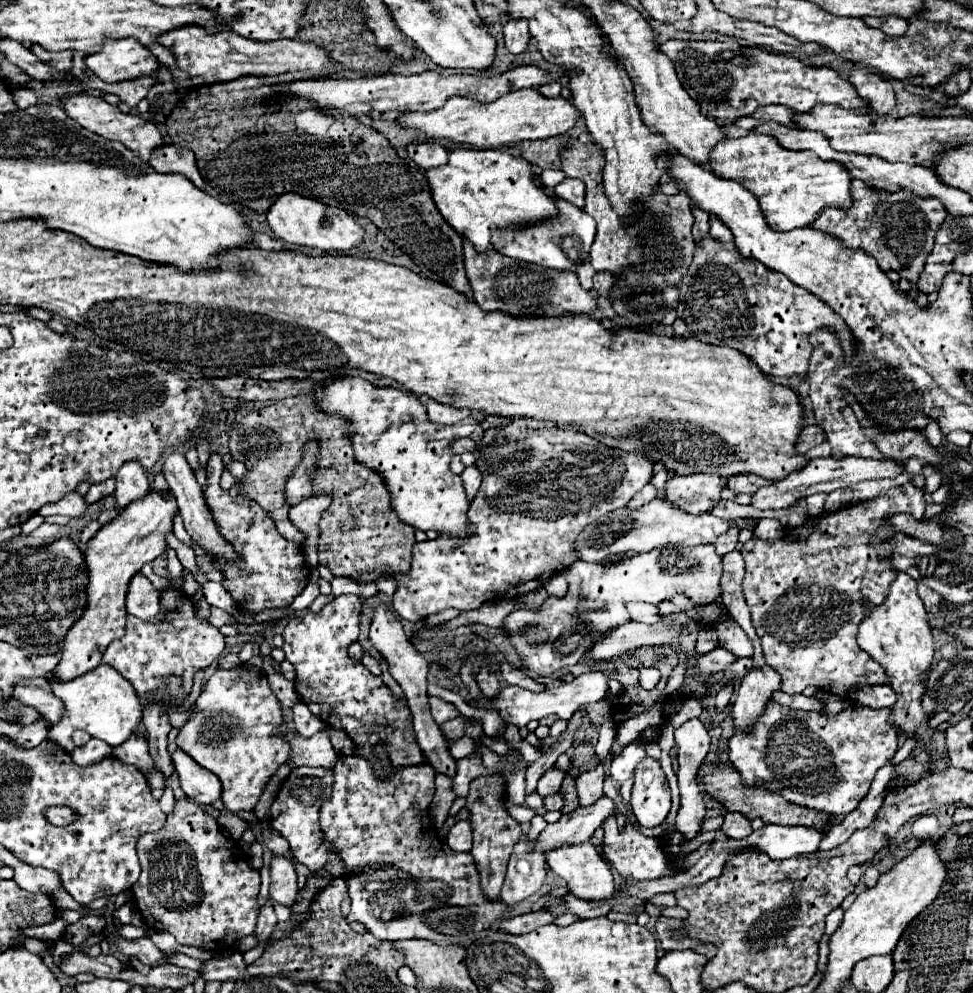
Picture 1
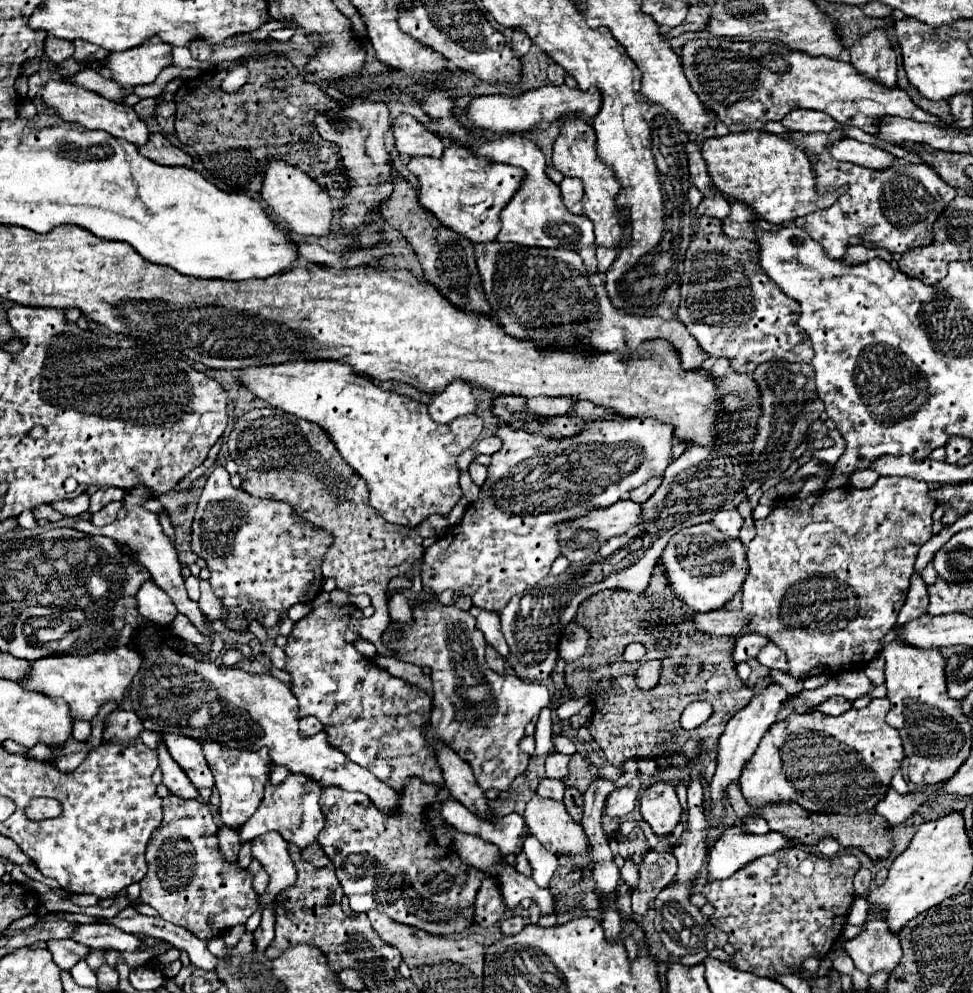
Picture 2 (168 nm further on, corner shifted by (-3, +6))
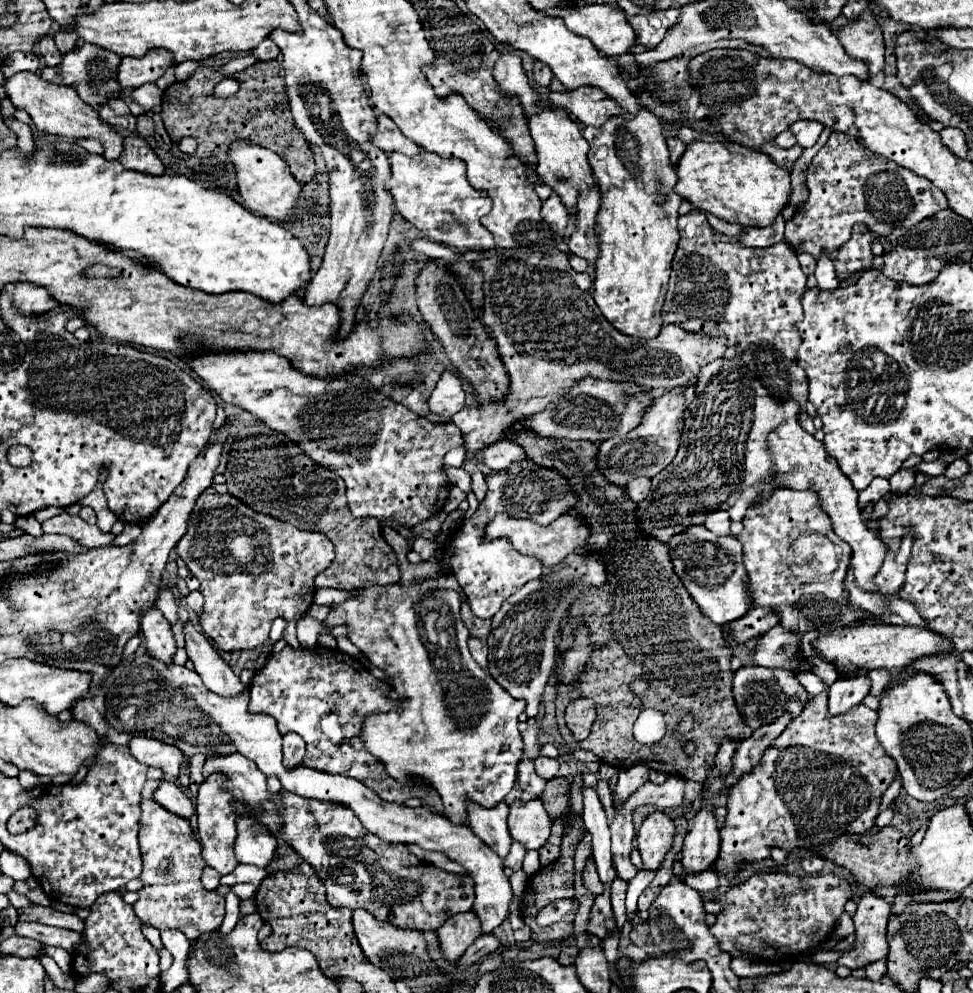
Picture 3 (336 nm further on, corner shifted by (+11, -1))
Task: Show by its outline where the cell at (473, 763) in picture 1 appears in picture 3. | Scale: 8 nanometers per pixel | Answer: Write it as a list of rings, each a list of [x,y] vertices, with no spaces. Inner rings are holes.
[[[426,580],[412,588],[392,586],[364,586],[352,592],[352,598],[332,606],[328,618],[319,623],[305,615],[297,622],[297,638],[304,648],[314,648],[319,632],[334,628],[336,624],[348,626],[350,642],[360,648],[366,658],[384,670],[392,680],[392,698],[404,700],[388,714],[368,716],[362,726],[362,740],[368,752],[384,762],[388,774],[396,780],[418,776],[434,784],[442,802],[444,816],[456,824],[466,820],[464,800],[474,800],[486,808],[496,806],[512,790],[518,764],[522,758],[522,736],[518,732],[518,716],[524,712],[526,702],[512,698],[496,680],[482,670],[468,652],[468,630],[460,620],[460,598],[454,590],[438,588],[436,580]]]

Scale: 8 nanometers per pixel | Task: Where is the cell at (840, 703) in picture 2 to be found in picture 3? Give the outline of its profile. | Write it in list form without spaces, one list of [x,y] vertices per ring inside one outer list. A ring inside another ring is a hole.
[[[864,674],[853,677],[840,676],[828,688],[828,712],[832,716],[844,714],[852,706],[860,704],[868,692],[870,692],[870,680]]]

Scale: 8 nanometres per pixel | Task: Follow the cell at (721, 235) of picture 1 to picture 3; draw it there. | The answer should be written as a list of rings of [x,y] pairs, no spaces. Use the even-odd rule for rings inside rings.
[[[778,216],[770,226],[766,228],[746,228],[742,236],[738,236],[738,242],[742,246],[752,248],[770,248],[784,240],[784,218]]]

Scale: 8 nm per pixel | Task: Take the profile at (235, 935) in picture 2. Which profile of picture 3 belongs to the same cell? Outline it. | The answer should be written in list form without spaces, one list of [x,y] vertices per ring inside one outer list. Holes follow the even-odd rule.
[[[238,818],[236,826],[238,826],[238,838],[234,844],[234,852],[238,856],[238,862],[266,868],[272,862],[274,850],[278,846],[276,838],[272,834],[258,832],[246,818]]]

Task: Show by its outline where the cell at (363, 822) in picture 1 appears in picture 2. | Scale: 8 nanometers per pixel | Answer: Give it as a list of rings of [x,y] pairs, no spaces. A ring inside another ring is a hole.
[[[412,779],[410,785],[400,793],[400,817],[380,813],[368,797],[362,793],[346,793],[336,787],[328,787],[322,791],[320,809],[326,817],[324,829],[318,833],[318,843],[324,849],[326,857],[336,867],[336,877],[348,897],[350,909],[356,913],[368,913],[376,909],[400,923],[424,929],[432,935],[454,935],[468,927],[472,927],[472,913],[474,913],[474,899],[484,879],[482,871],[464,865],[456,855],[454,849],[442,849],[434,843],[432,837],[426,835],[422,829],[422,817],[426,805],[432,805],[436,799],[436,787],[424,785],[420,779]]]

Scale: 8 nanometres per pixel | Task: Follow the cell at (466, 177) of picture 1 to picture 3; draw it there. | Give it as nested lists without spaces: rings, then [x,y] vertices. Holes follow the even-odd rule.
[[[426,150],[414,158],[394,152],[390,156],[390,166],[392,178],[388,180],[388,190],[394,198],[394,206],[408,222],[422,230],[426,238],[466,250],[490,250],[494,246],[492,234],[482,230],[480,224],[480,218],[492,210],[492,200],[488,192],[468,184],[466,164],[462,160],[446,160]]]

